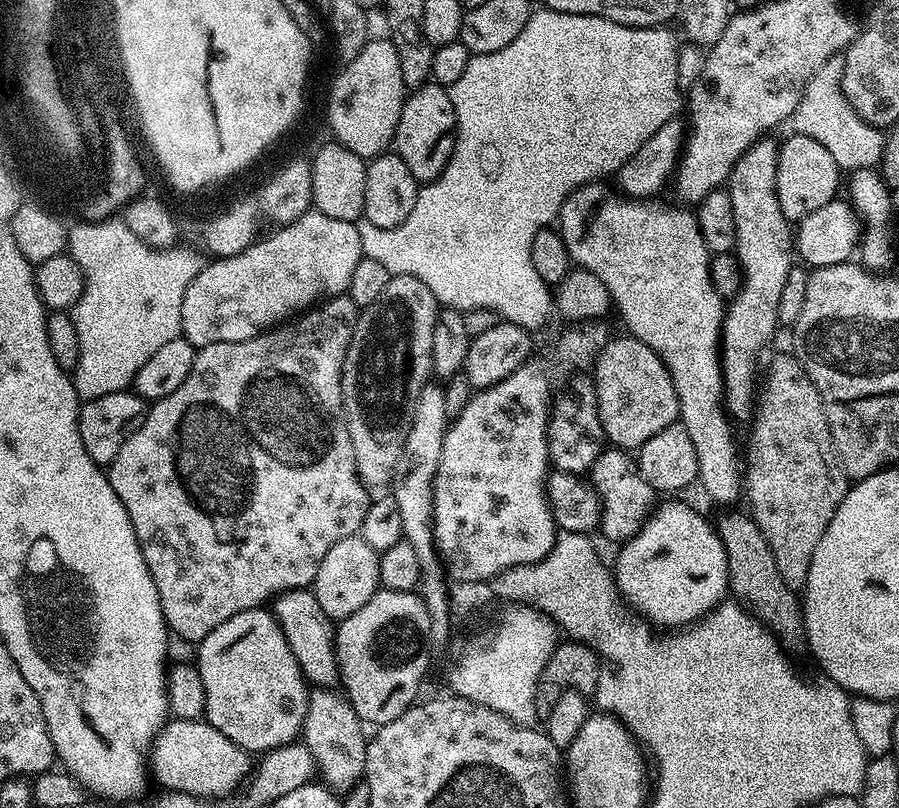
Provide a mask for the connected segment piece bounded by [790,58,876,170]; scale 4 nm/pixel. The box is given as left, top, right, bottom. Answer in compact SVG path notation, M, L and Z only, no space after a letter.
M833 58L812 75L804 88L804 97L790 117L791 131L797 136L809 136L822 142L822 146L834 154L834 162L841 170L867 168L870 164L868 147L876 140L872 133L875 131L862 118L858 118L858 114L848 105L844 91L840 88L841 67L841 61Z

